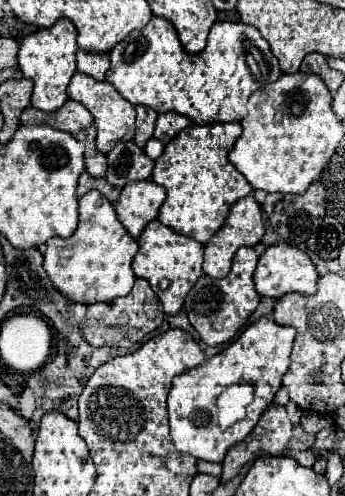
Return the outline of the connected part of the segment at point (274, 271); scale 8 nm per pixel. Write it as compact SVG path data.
M275 244L269 246L261 256L259 256L259 264L255 270L255 288L261 296L269 296L269 298L281 298L287 292L301 292L301 294L315 294L317 290L317 280L319 274L311 262L311 258L289 244Z

